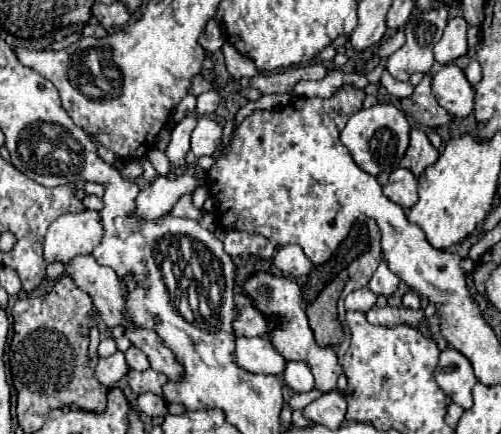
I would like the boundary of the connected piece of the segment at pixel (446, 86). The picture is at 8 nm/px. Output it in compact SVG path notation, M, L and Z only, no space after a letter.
M447 64L433 74L431 90L433 90L433 96L437 98L437 102L453 118L463 118L473 110L475 92L473 92L471 84L467 82L465 72L455 64Z

